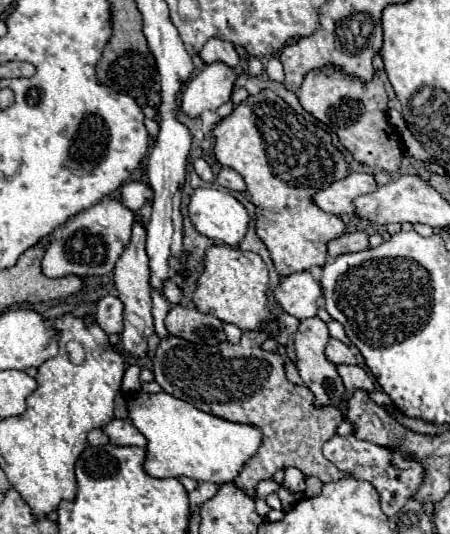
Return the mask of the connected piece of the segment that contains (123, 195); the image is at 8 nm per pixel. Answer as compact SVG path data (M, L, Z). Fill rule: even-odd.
M126 182L120 186L120 202L124 202L124 206L128 206L132 212L138 212L150 198L152 190L142 182Z

